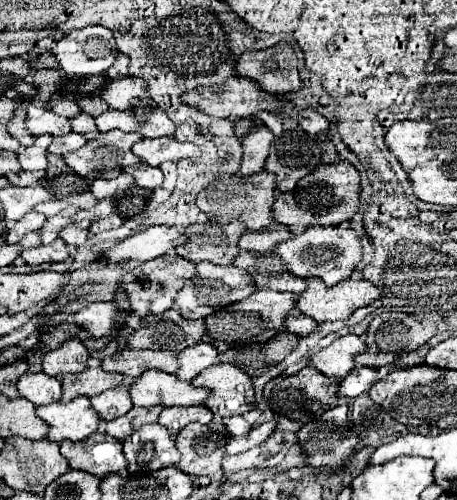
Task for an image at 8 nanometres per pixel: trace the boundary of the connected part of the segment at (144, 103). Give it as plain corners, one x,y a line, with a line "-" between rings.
142,97
130,105
126,111
108,109
96,117
100,131
120,129
120,131
138,131
144,137
164,137
176,131
176,123
148,97

